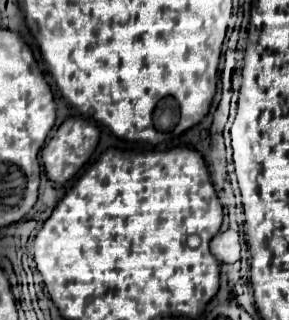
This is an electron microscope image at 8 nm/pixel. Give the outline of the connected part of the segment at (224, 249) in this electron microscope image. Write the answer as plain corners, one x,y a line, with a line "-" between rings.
236,230
218,232
210,240
210,252
216,256
222,264
234,264
240,260
240,238

